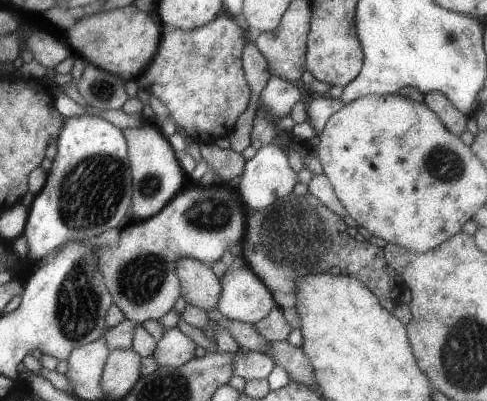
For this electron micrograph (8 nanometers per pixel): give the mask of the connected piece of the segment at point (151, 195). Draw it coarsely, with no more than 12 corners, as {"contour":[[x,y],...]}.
{"contour":[[155,122],[124,130],[128,222],[156,216],[182,189],[182,167]]}

